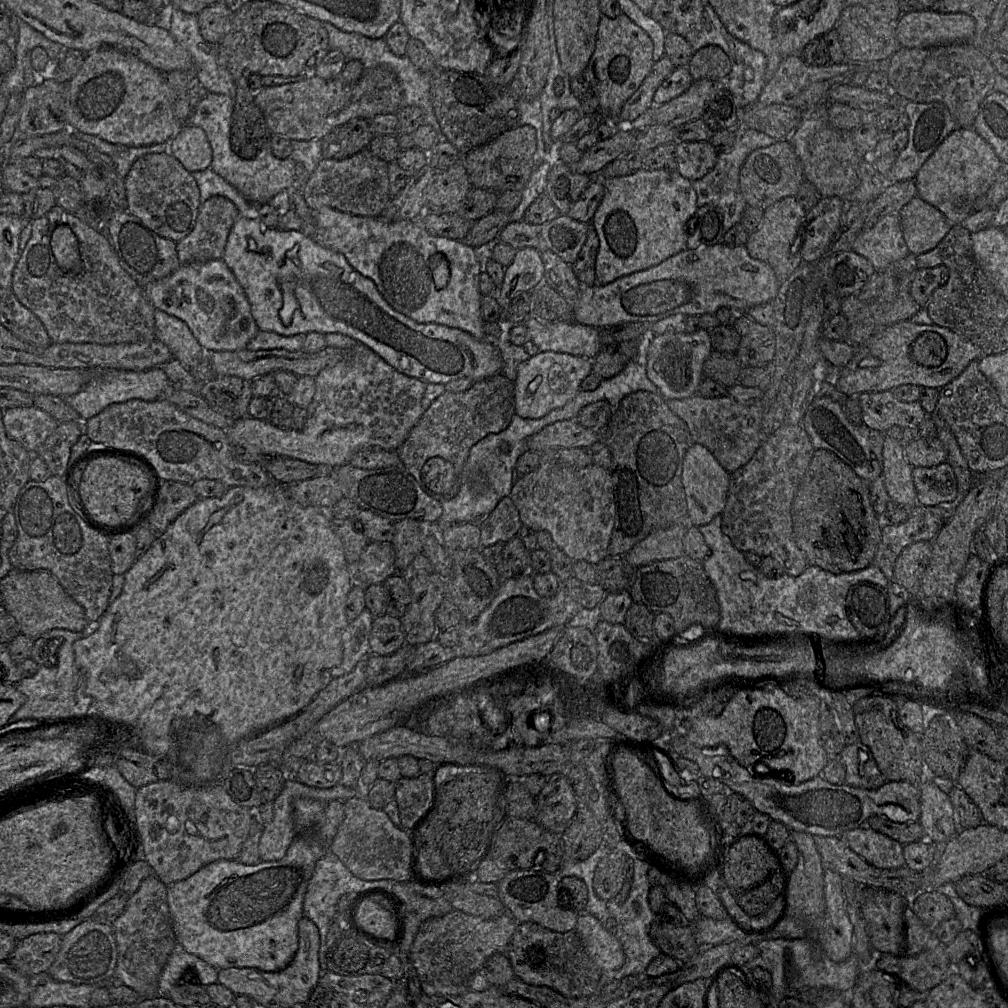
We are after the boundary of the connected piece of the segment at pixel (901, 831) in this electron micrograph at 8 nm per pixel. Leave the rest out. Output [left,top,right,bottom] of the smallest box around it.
[866,815,926,845]

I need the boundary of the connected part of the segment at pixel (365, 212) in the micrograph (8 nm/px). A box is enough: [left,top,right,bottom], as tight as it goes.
[302,148,392,217]

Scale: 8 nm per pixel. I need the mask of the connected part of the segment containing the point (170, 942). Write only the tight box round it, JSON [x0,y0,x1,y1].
[111,874,176,999]

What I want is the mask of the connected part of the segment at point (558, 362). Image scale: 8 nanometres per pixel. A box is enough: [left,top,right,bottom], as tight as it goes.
[515,352,592,419]

